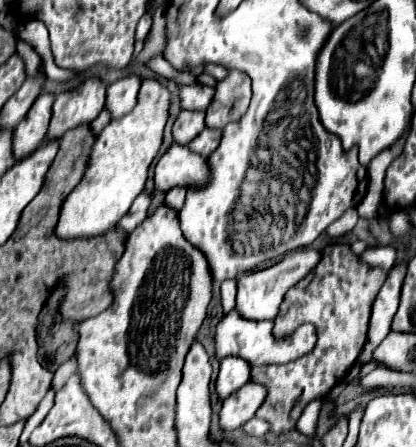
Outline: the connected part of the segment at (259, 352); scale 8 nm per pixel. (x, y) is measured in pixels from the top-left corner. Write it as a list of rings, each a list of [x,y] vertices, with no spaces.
[[[230,311],[224,315],[216,327],[216,353],[218,359],[224,359],[228,355],[236,355],[246,359],[250,365],[282,365],[300,359],[302,355],[310,353],[316,345],[316,329],[312,323],[306,323],[298,327],[294,333],[290,333],[284,339],[276,339],[272,335],[272,321],[244,321],[236,311]]]

